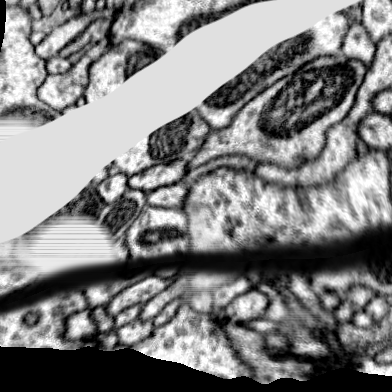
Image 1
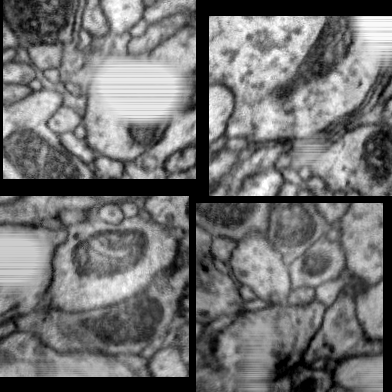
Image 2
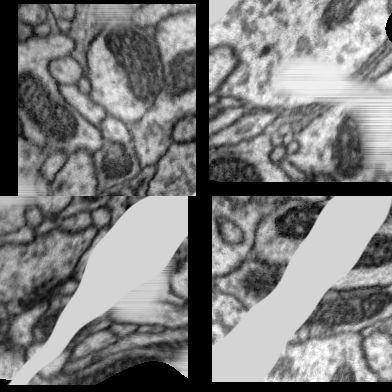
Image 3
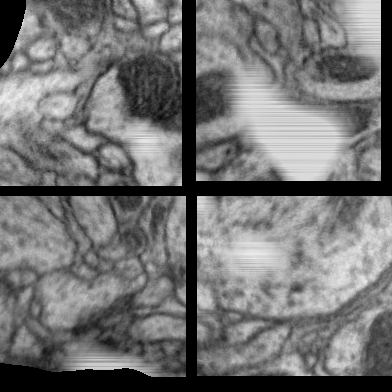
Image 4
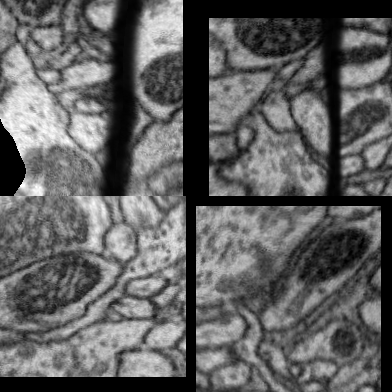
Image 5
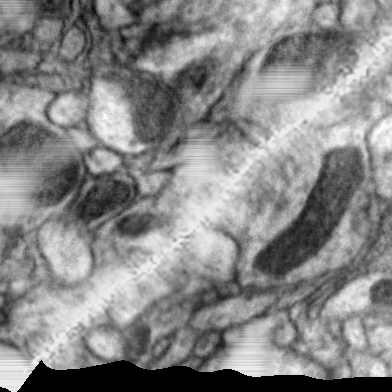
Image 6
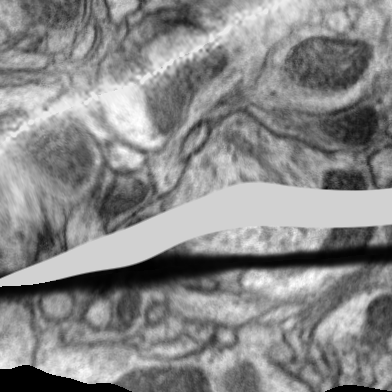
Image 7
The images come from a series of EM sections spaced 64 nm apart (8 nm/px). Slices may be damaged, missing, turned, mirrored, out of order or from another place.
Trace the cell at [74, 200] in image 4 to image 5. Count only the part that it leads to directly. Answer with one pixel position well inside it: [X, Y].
[317, 124]

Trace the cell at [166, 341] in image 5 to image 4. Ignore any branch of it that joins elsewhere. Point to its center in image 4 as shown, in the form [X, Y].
[373, 167]

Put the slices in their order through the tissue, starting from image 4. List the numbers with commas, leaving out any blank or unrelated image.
4, 3, 2, 7, 6, 1, 5

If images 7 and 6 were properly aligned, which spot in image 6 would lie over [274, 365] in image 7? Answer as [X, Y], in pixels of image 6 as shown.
[285, 348]

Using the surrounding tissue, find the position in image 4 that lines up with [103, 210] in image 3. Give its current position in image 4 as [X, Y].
[149, 255]

